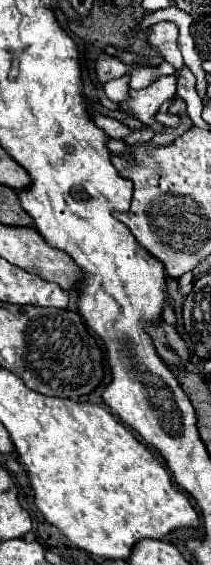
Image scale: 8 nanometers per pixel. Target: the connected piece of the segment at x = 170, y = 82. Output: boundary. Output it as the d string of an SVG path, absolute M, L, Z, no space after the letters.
M162 75L150 87L130 91L130 99L120 103L120 107L122 111L132 113L138 121L150 125L155 133L159 133L166 127L154 121L154 115L158 113L160 105L170 101L174 95L176 95L176 75Z

